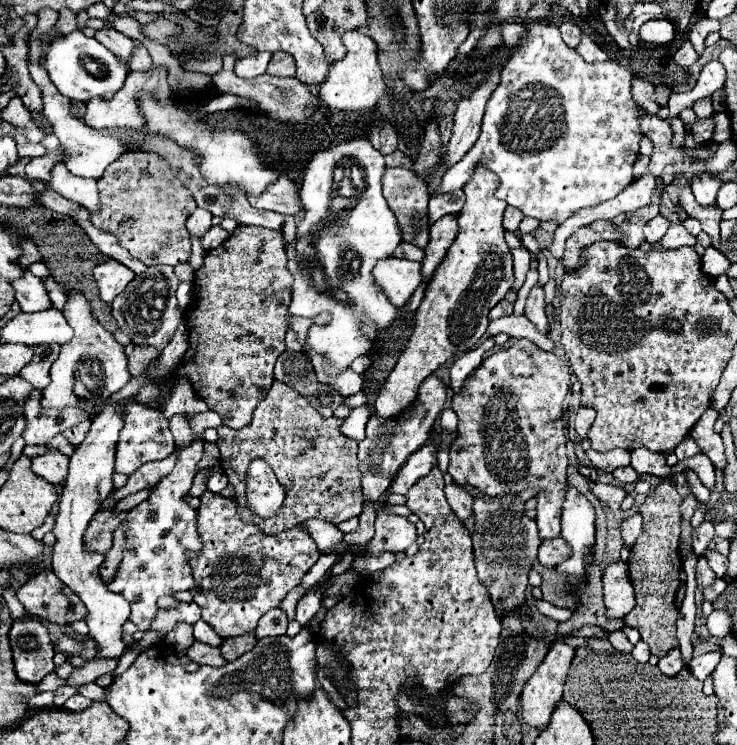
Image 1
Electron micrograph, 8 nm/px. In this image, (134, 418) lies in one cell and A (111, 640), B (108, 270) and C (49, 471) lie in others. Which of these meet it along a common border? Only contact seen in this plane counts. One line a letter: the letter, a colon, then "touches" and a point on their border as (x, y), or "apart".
A: touches (118, 436)
B: apart
C: apart

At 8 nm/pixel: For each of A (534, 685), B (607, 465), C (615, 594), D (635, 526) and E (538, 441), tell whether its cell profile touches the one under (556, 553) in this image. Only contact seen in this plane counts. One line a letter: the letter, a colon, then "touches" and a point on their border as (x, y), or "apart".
A: apart
B: apart
C: apart
D: apart
E: touches (550, 539)

